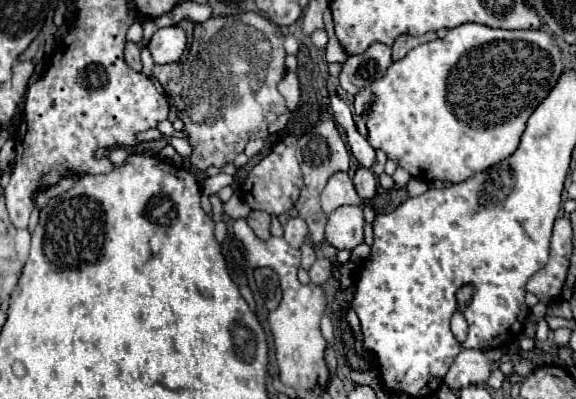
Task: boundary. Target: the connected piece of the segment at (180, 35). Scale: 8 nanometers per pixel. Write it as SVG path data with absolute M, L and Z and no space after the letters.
M181 27L157 29L149 41L149 51L157 65L179 61L185 47L187 47L187 37Z

